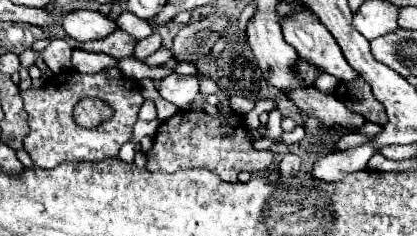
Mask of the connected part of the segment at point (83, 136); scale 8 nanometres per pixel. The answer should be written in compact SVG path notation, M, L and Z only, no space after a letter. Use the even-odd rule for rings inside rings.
M78 71L52 75L46 81L44 89L22 91L22 99L30 125L30 133L24 141L24 151L42 169L52 169L62 161L102 161L108 157L118 157L120 147L132 137L132 125L136 123L138 109L144 103L144 97L138 89L130 89L116 79L108 79L104 71L96 75L82 75ZM84 97L94 97L110 105L112 117L92 129L80 127L74 121L74 107Z

